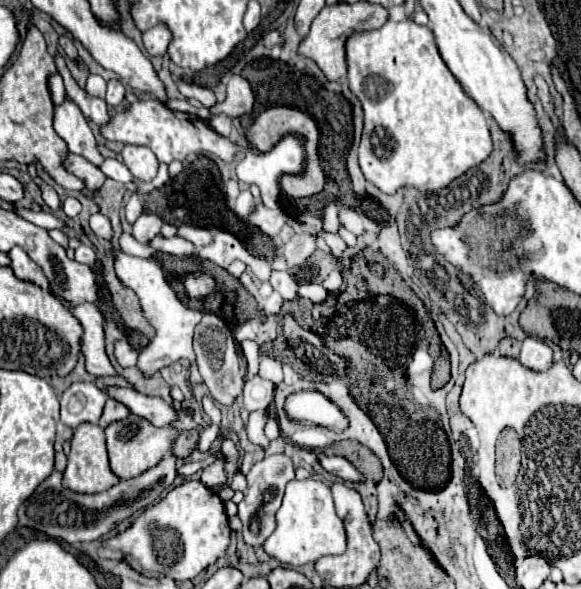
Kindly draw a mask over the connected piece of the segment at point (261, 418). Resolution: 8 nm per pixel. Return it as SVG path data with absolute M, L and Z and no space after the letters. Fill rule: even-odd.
M256 410L249 414L248 422L246 425L246 431L248 439L254 443L254 445L260 445L262 449L268 449L270 441L266 439L264 435L264 425L268 420L266 411Z

